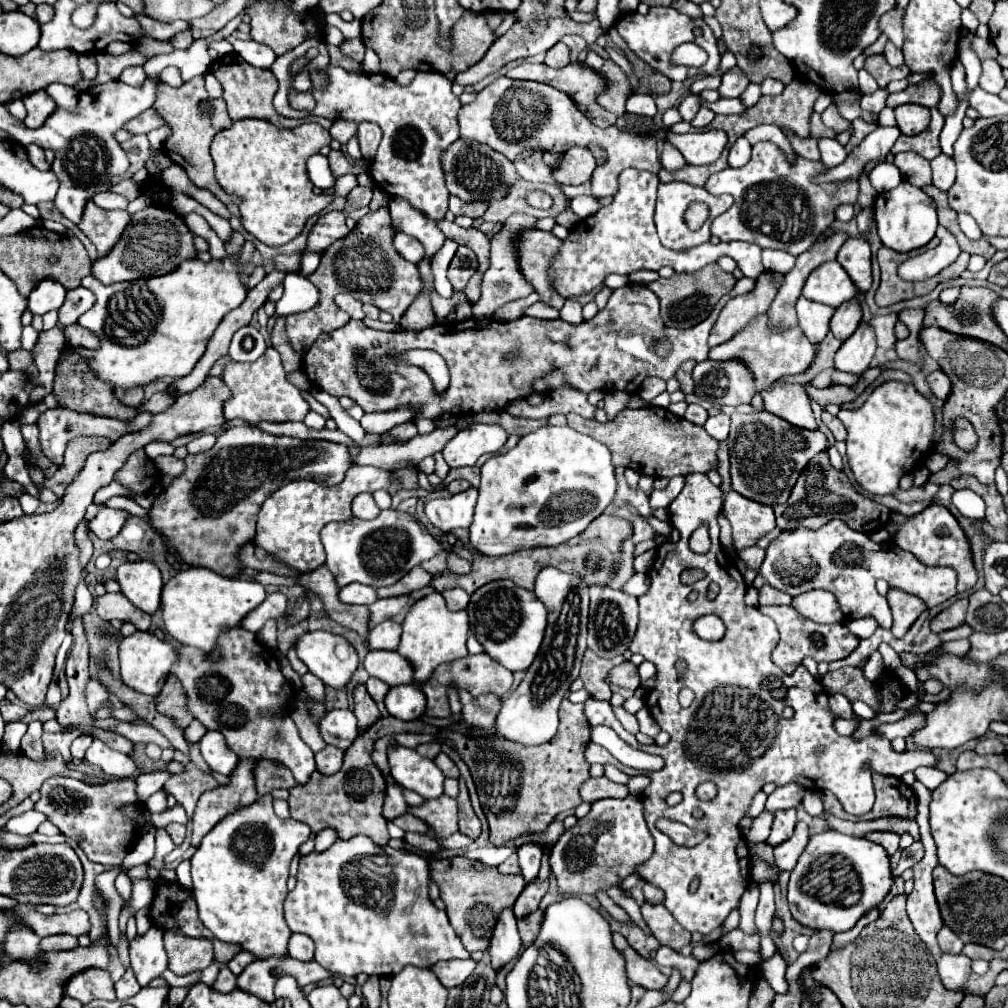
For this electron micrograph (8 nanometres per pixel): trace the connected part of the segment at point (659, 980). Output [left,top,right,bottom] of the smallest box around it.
[614,934,668,990]

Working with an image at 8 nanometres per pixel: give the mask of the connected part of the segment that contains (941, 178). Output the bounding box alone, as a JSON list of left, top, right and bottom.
[932,154,956,192]

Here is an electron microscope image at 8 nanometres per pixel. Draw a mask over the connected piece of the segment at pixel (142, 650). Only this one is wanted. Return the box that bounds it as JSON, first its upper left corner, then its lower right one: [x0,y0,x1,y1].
[120,632,178,696]

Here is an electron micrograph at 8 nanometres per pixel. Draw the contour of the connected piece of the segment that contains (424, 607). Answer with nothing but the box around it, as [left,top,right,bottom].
[398,592,470,684]

